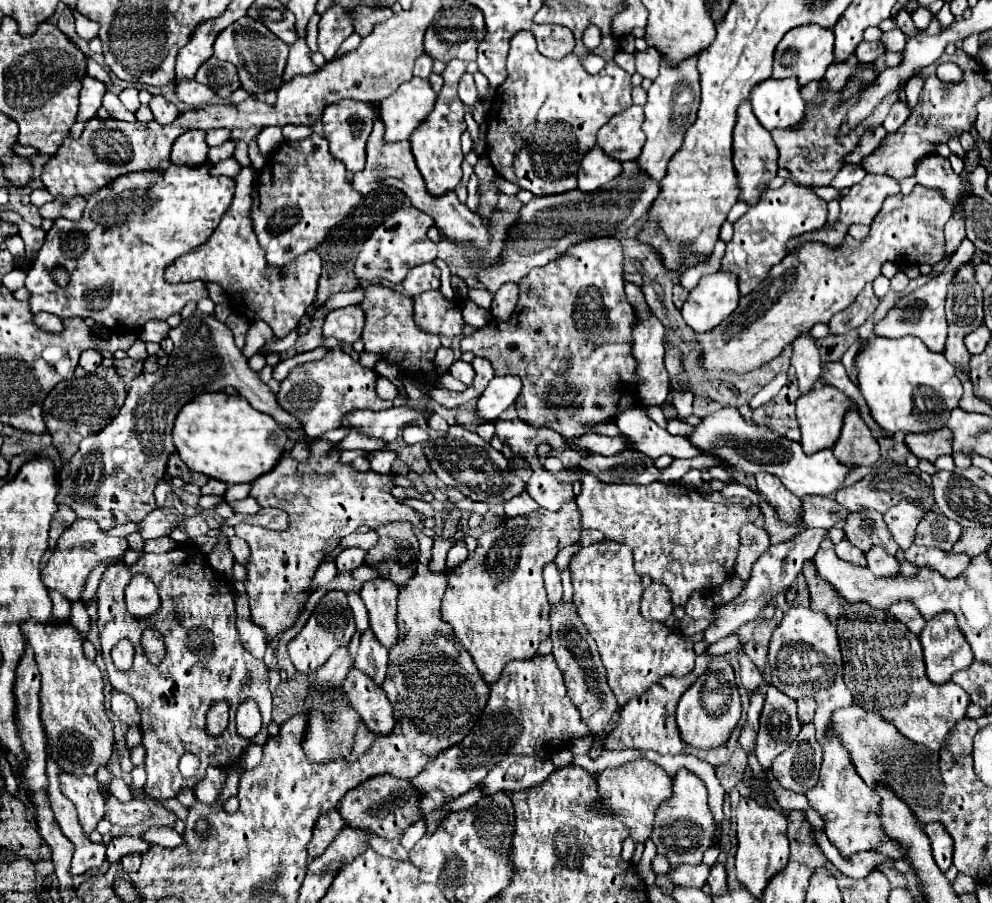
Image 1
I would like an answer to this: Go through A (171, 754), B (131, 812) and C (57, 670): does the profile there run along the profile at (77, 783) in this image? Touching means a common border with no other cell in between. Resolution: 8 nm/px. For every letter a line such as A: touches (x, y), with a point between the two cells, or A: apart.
A: apart
B: touches (104, 807)
C: touches (77, 775)

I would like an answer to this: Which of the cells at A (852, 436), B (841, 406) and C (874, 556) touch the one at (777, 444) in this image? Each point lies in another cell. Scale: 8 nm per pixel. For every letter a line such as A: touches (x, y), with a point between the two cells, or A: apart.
A: touches (840, 459)
B: touches (814, 453)
C: apart

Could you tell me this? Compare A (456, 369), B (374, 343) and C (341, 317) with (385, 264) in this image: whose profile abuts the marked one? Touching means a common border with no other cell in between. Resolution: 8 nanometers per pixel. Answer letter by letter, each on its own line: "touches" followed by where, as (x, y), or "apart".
A: apart
B: touches (370, 282)
C: apart

